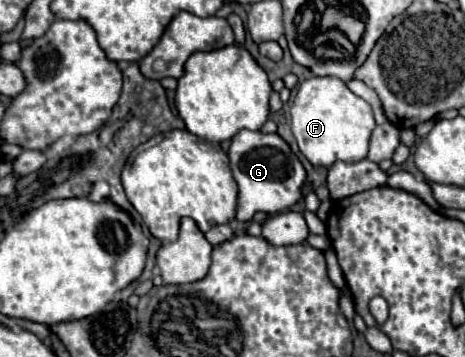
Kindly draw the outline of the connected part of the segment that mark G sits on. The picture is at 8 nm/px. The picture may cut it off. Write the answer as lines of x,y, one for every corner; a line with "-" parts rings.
241,130
233,136
229,148
229,166
239,186
237,220
251,220
255,212
277,214
291,208
301,198
301,186
305,182
305,168
291,152
289,144
279,134

